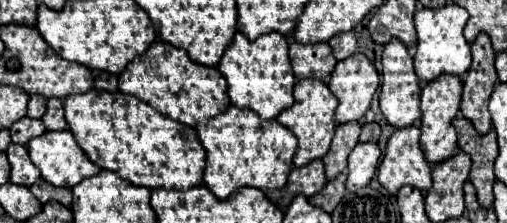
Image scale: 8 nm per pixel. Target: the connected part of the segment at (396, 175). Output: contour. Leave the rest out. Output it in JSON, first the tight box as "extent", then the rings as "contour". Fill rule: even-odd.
{"extent":[379,126,431,194],"contour":[[[417,126],[397,128],[387,142],[387,156],[379,166],[379,182],[391,194],[397,194],[403,186],[417,190],[431,188],[431,166],[419,146],[421,130]]]}

